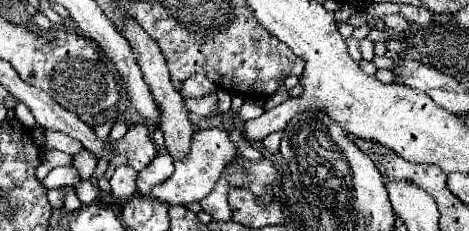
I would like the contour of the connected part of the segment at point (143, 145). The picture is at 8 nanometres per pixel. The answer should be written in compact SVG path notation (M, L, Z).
M143 123L131 125L127 135L121 141L115 141L111 145L117 151L125 151L125 157L129 159L129 165L135 171L141 171L143 167L147 167L151 163L151 159L157 155L155 143L151 139L151 131Z

